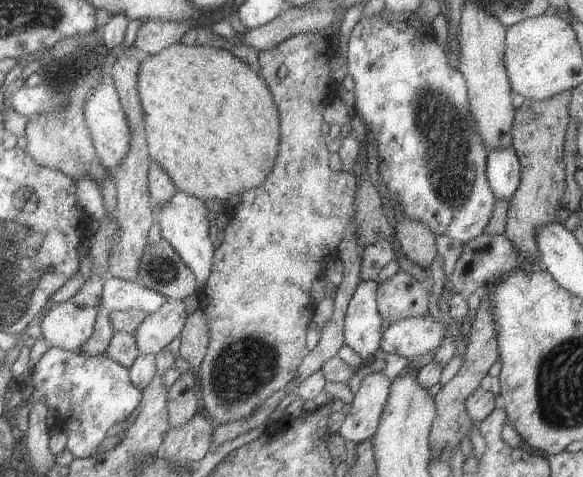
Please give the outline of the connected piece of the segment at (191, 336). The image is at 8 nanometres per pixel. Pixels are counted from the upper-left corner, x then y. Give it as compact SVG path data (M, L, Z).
M199 306L187 315L179 335L180 347L177 355L196 371L205 354L207 343L210 341L207 319Z

